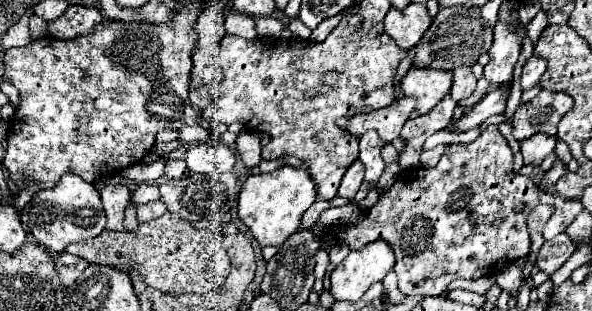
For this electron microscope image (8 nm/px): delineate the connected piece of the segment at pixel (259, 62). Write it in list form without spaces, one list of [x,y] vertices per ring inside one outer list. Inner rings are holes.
[[[360,16],[344,18],[324,42],[310,42],[310,40],[298,40],[298,38],[246,40],[238,36],[224,36],[220,42],[220,52],[218,52],[218,56],[222,56],[224,80],[222,80],[216,102],[210,102],[206,98],[206,90],[204,92],[190,90],[190,102],[194,110],[198,110],[208,120],[216,120],[222,124],[240,122],[250,132],[268,134],[270,142],[262,148],[262,158],[276,160],[282,154],[292,154],[304,160],[316,184],[316,200],[332,200],[336,196],[338,184],[346,168],[356,160],[356,146],[358,146],[358,138],[348,138],[348,134],[340,130],[338,120],[350,118],[360,112],[372,112],[392,104],[394,102],[392,80],[400,60],[406,56],[406,50],[396,46],[396,42],[392,42],[392,38],[384,32],[384,24],[376,24],[368,34],[356,40],[348,40],[356,28],[360,28]],[[328,70],[340,72],[336,86],[320,84],[320,76]]]

